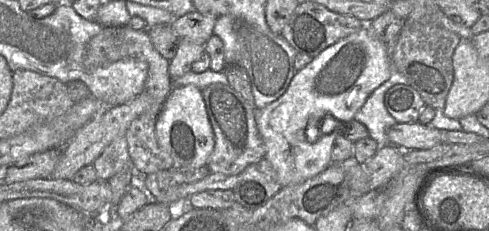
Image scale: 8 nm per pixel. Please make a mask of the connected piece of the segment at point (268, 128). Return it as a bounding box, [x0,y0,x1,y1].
[255,27,390,187]

